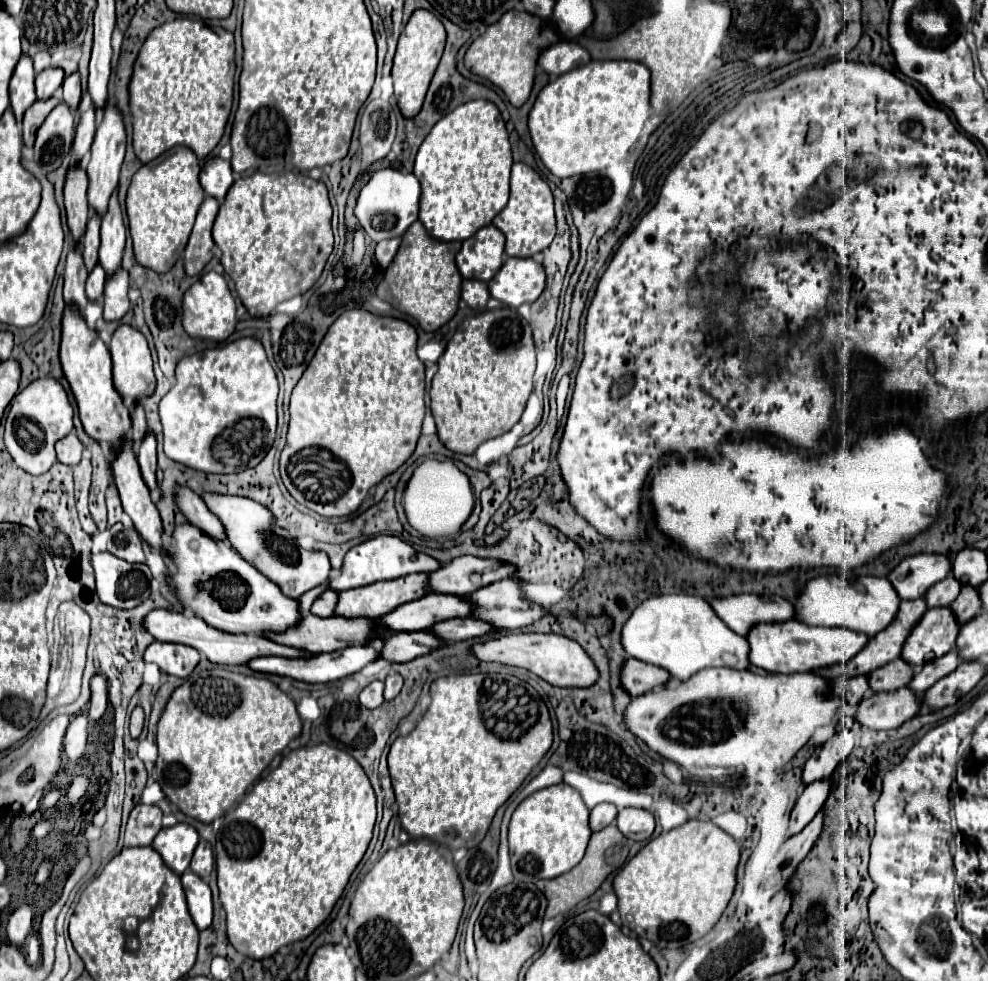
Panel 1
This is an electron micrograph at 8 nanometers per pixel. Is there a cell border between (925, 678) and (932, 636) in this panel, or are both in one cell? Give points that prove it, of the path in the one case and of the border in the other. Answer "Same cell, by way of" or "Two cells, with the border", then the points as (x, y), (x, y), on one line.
Two cells, with the border (916, 669), (920, 669), (925, 664), (956, 649)

